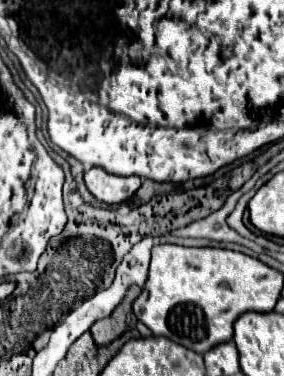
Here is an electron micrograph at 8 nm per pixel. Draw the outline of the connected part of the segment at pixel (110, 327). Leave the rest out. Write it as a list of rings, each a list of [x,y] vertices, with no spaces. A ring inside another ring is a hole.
[[[131,286],[125,294],[125,298],[121,300],[119,308],[115,308],[115,312],[99,322],[95,322],[91,326],[91,334],[93,334],[93,340],[99,344],[99,346],[107,346],[111,344],[115,338],[119,338],[125,330],[127,330],[127,312],[131,312],[131,304],[135,302],[135,298],[139,296],[141,288],[139,286]]]

